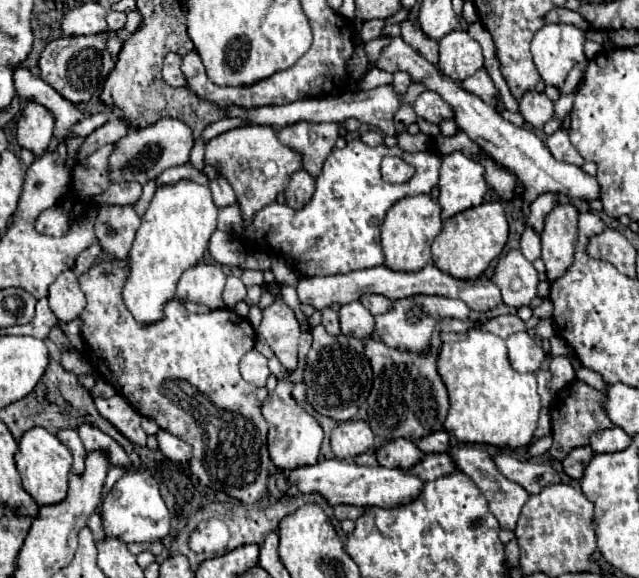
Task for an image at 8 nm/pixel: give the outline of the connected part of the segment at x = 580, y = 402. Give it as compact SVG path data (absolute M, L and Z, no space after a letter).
M574 380L570 386L562 388L552 406L550 406L550 416L552 416L552 438L554 444L550 448L550 454L556 460L564 460L566 454L578 446L586 446L588 438L592 432L596 430L604 430L604 428L612 428L614 424L610 422L610 418L606 416L606 412L602 410L602 402L604 402L604 394L600 390L594 390L590 386L586 386L580 380Z

